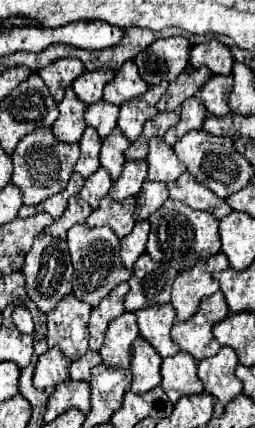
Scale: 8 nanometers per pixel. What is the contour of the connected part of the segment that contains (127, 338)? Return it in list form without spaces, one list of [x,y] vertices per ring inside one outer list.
[[[124,313],[110,321],[102,349],[98,351],[104,365],[128,369],[130,367],[130,345],[138,337],[138,325],[132,313]]]

